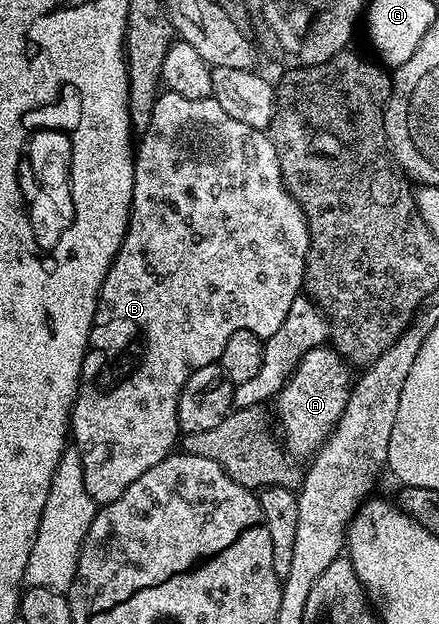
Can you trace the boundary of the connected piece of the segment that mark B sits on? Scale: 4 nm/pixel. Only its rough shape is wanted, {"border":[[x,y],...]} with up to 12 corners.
{"border":[[162,92],[71,441],[103,506],[189,374],[275,335],[309,228],[272,140]]}

